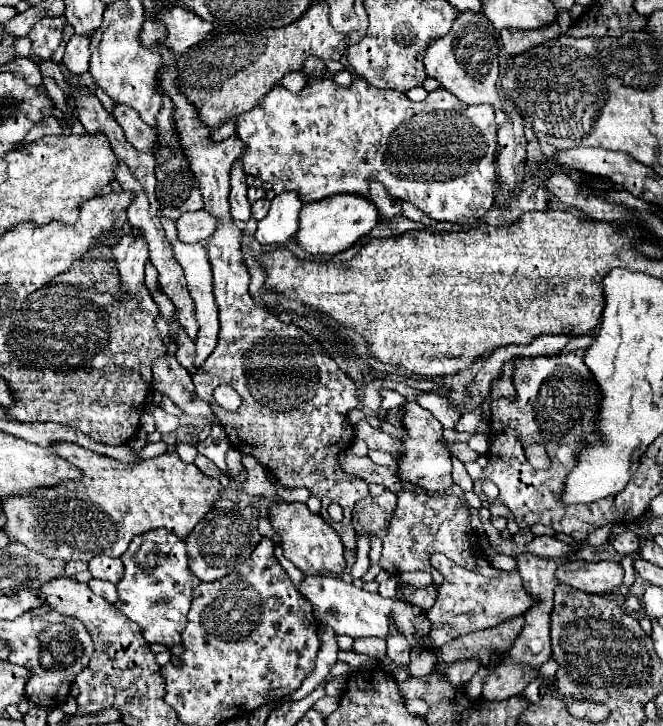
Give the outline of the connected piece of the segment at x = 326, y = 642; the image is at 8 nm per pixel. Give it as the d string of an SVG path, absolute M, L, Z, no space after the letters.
M322 626L320 632L318 632L318 636L320 636L320 652L318 652L318 658L316 658L316 668L302 682L302 688L298 688L298 692L290 694L288 700L300 700L300 698L308 696L328 676L328 672L336 664L336 658L338 658L338 652L340 652L338 642L336 642L336 634L332 632L332 628Z

